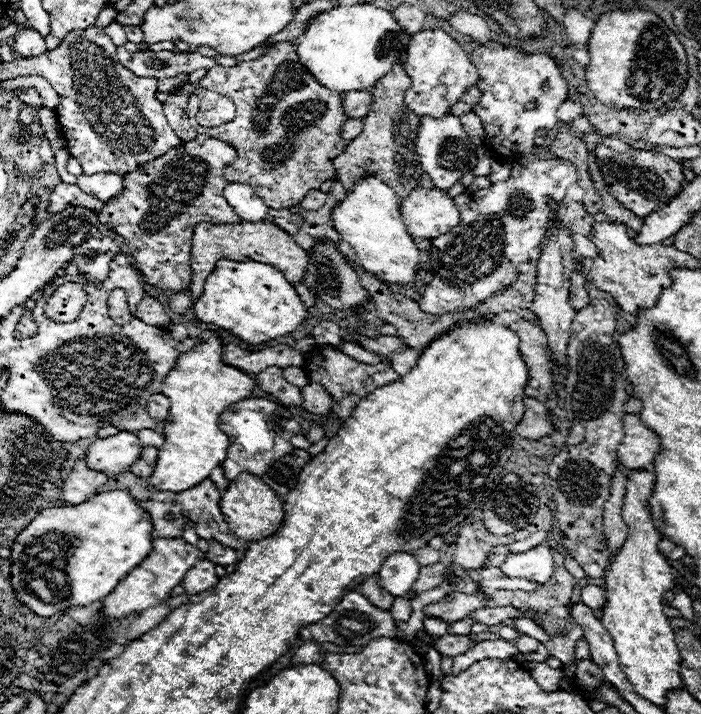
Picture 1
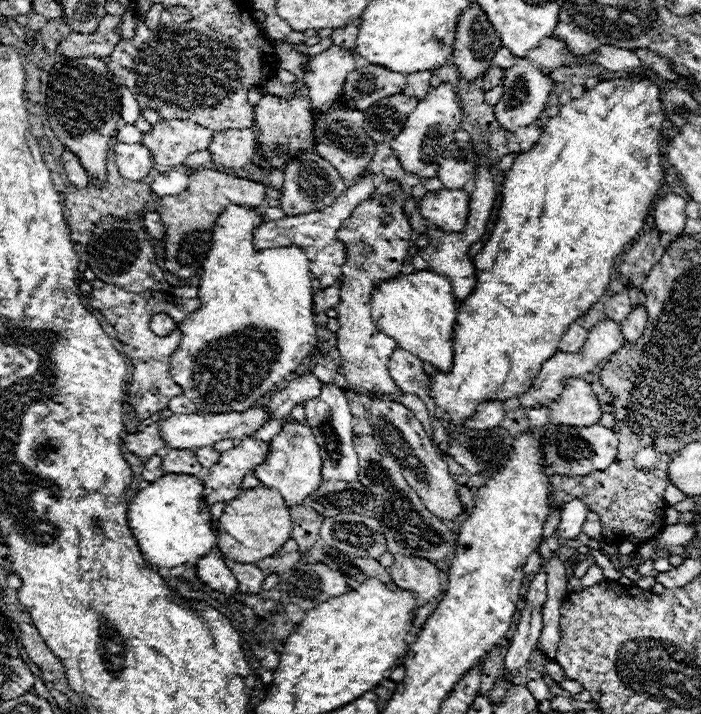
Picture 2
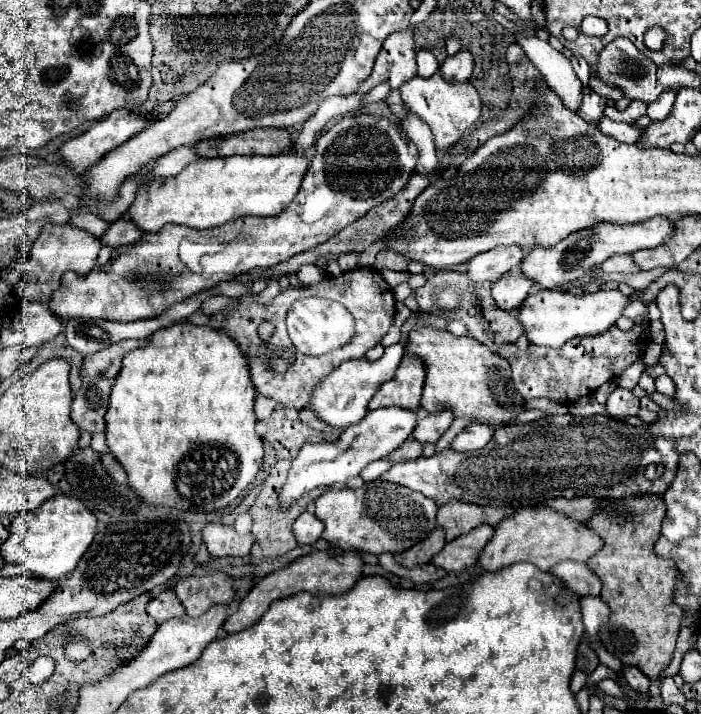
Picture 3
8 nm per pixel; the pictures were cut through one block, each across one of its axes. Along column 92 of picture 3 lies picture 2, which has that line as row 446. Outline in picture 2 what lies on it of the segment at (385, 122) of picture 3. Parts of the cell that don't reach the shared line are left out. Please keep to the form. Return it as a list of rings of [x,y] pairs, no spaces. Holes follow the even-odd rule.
[[[288,420],[282,430],[272,436],[270,440],[270,454],[262,464],[254,468],[254,476],[266,486],[266,488],[278,488],[286,506],[296,506],[300,504],[306,496],[318,490],[320,486],[320,468],[322,468],[322,458],[320,458],[320,448],[316,444],[316,436],[312,434],[312,428],[306,422],[296,422]]]

